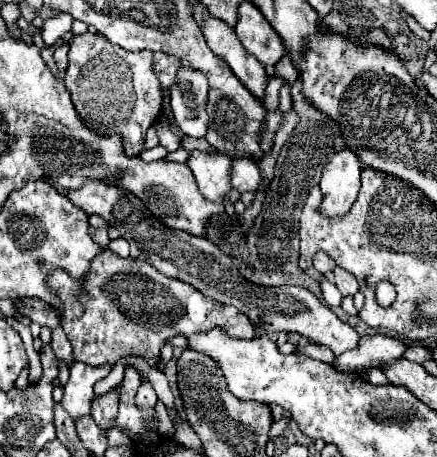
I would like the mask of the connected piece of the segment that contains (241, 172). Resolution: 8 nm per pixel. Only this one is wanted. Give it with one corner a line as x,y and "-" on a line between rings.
233,159
231,163
231,187
239,193
257,191
261,183
261,171
251,159

